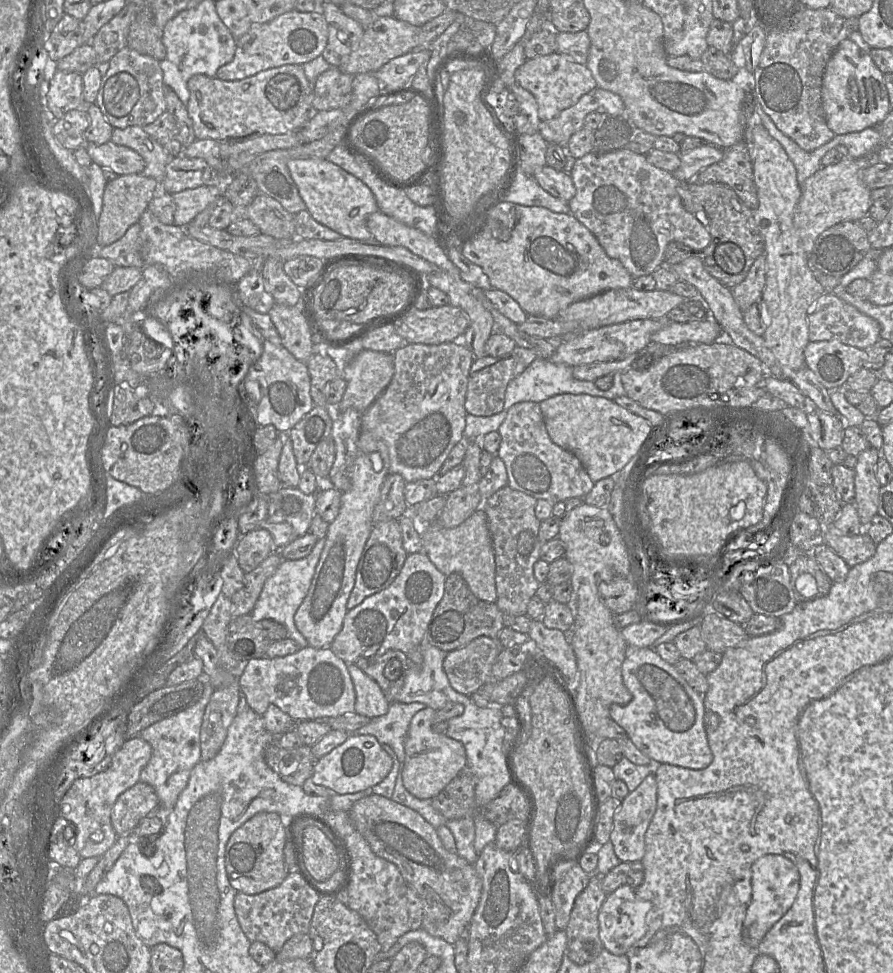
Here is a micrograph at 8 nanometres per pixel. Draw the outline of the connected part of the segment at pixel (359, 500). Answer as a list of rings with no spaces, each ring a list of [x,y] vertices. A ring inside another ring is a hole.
[[[360,431],[358,453],[351,473],[351,488],[341,493],[336,519],[329,524],[325,545],[309,591],[294,615],[295,626],[313,648],[330,647],[341,631],[348,612],[347,601],[355,584],[356,569],[363,548],[373,528],[373,511],[380,498],[382,484],[389,474],[387,445],[370,432]]]

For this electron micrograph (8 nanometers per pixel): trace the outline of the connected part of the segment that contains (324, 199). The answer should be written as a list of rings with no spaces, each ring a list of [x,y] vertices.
[[[326,158],[290,159],[287,167],[307,211],[315,221],[346,238],[372,238],[366,222],[368,216],[379,208],[367,185]]]

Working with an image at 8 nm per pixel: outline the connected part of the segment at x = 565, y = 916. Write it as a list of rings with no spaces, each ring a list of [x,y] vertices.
[[[567,861],[561,863],[554,872],[555,884],[551,889],[551,900],[555,909],[555,923],[558,930],[565,930],[570,919],[577,896],[587,887],[590,875],[586,873],[579,864],[579,861]]]

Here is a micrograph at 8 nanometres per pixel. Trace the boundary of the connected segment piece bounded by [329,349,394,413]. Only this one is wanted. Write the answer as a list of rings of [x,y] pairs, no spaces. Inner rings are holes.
[[[368,349],[361,350],[345,367],[342,377],[347,383],[342,400],[336,407],[329,407],[334,413],[341,413],[353,408],[363,413],[378,396],[387,388],[394,375],[394,358],[392,353],[378,352]]]

